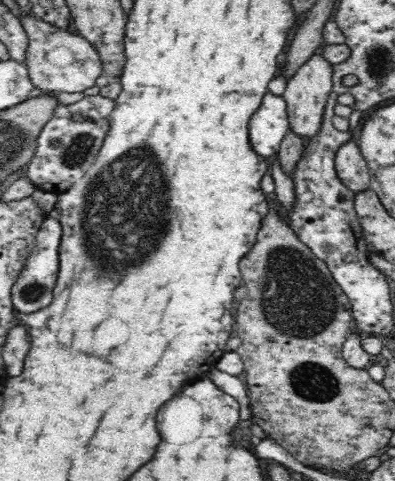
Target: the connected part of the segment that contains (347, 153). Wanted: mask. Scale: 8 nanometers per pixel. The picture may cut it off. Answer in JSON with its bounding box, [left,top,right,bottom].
[335,140,369,194]

